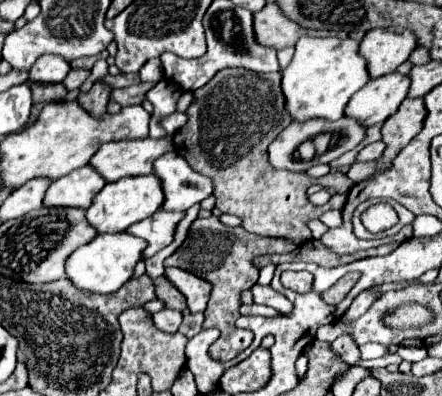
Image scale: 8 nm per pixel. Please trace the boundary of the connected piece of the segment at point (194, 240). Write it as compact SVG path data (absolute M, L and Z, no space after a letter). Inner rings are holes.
M210 216L204 220L196 218L192 222L186 242L164 264L184 268L212 284L210 302L204 312L204 316L206 316L204 328L220 328L222 332L230 332L236 328L234 322L240 316L240 306L242 306L242 300L236 296L240 296L242 290L252 288L254 278L258 278L258 270L254 268L252 258L260 256L260 254L270 254L270 252L286 254L286 252L292 252L294 248L296 246L292 242L286 242L282 238L262 238L262 236L246 232L240 226L228 228L228 226L220 224L220 220L216 216ZM236 300L240 300L240 304L236 304Z

